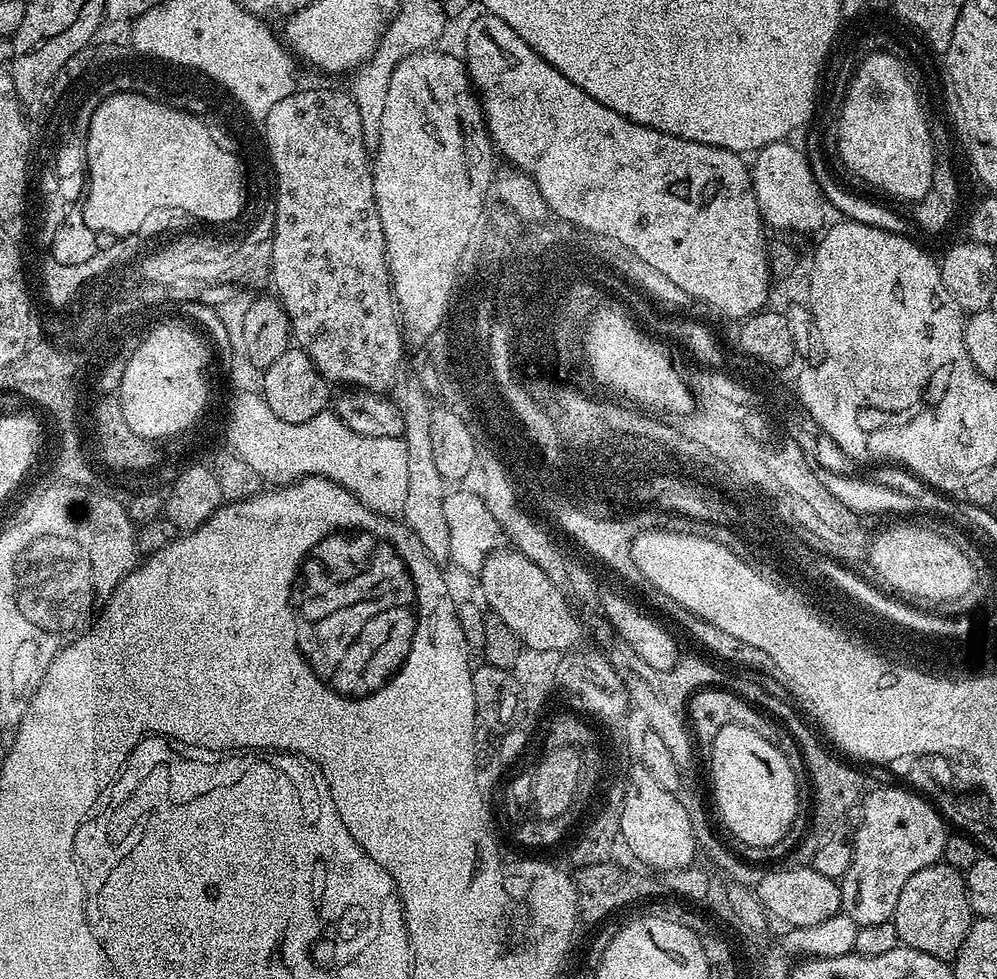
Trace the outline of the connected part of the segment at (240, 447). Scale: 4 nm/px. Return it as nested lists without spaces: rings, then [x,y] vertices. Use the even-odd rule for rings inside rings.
[[[263,395],[242,396],[236,401],[236,407],[227,405],[228,428],[227,442],[234,446],[236,456],[246,462],[260,475],[261,481],[272,486],[293,484],[303,476],[321,476],[340,484],[354,498],[362,501],[379,516],[399,517],[406,502],[406,446],[400,438],[364,437],[355,433],[339,419],[335,411],[325,410],[314,414],[310,422],[282,422],[270,406],[266,406]]]

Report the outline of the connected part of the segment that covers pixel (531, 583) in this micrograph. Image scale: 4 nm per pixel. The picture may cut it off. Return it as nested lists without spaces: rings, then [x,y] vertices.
[[[497,550],[485,559],[478,575],[480,592],[491,613],[502,618],[506,626],[513,630],[525,649],[553,654],[575,649],[581,642],[582,626],[563,597],[565,591],[550,580],[520,551]]]

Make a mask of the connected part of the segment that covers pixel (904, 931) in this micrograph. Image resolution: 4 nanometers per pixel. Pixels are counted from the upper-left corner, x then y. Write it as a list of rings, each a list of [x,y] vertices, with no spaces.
[[[941,862],[918,870],[918,874],[902,886],[891,922],[897,928],[897,938],[903,947],[952,962],[958,950],[962,950],[962,942],[966,942],[973,919],[963,875],[957,868]]]

